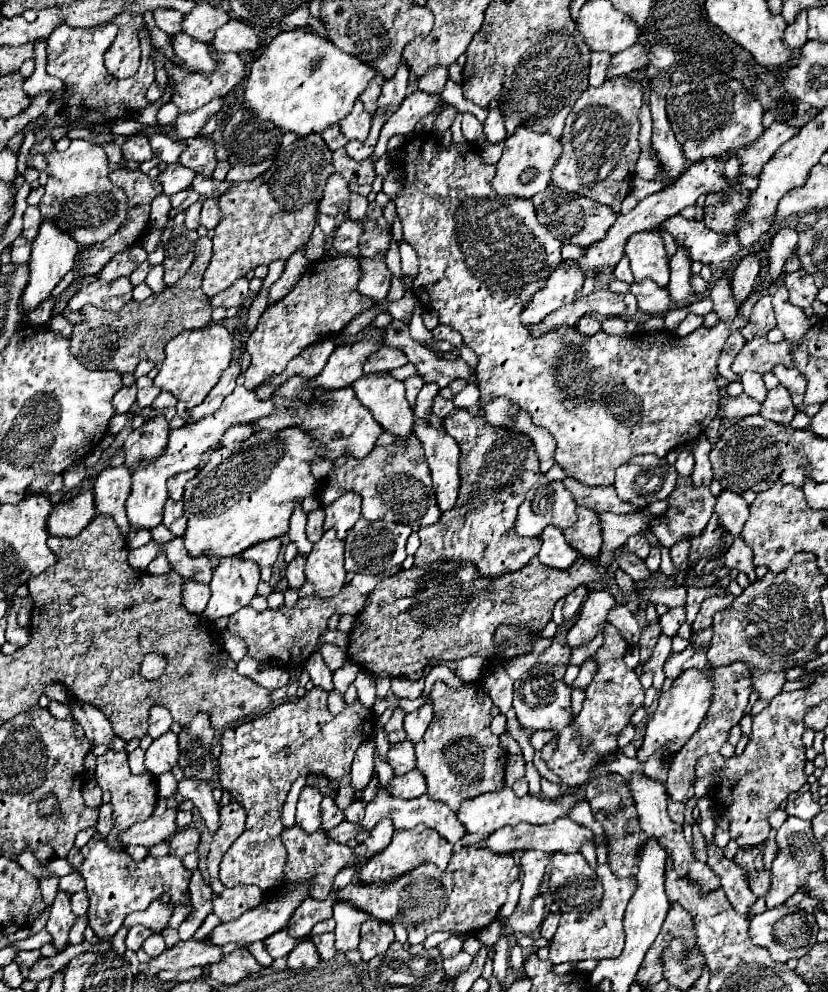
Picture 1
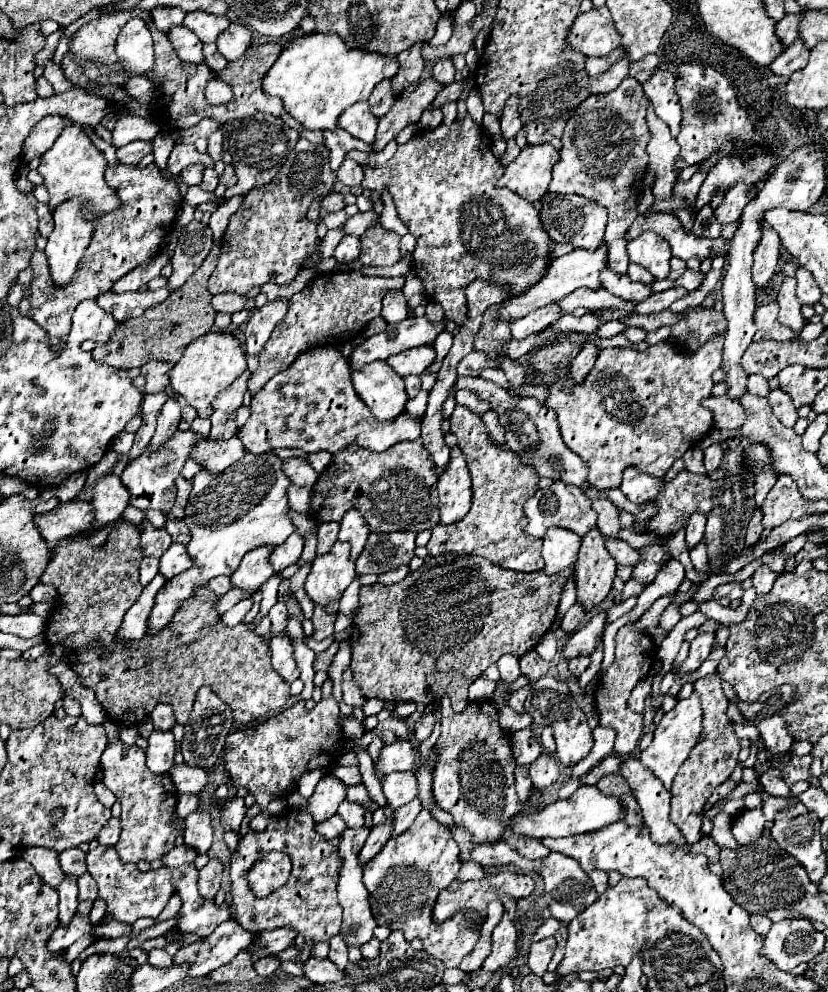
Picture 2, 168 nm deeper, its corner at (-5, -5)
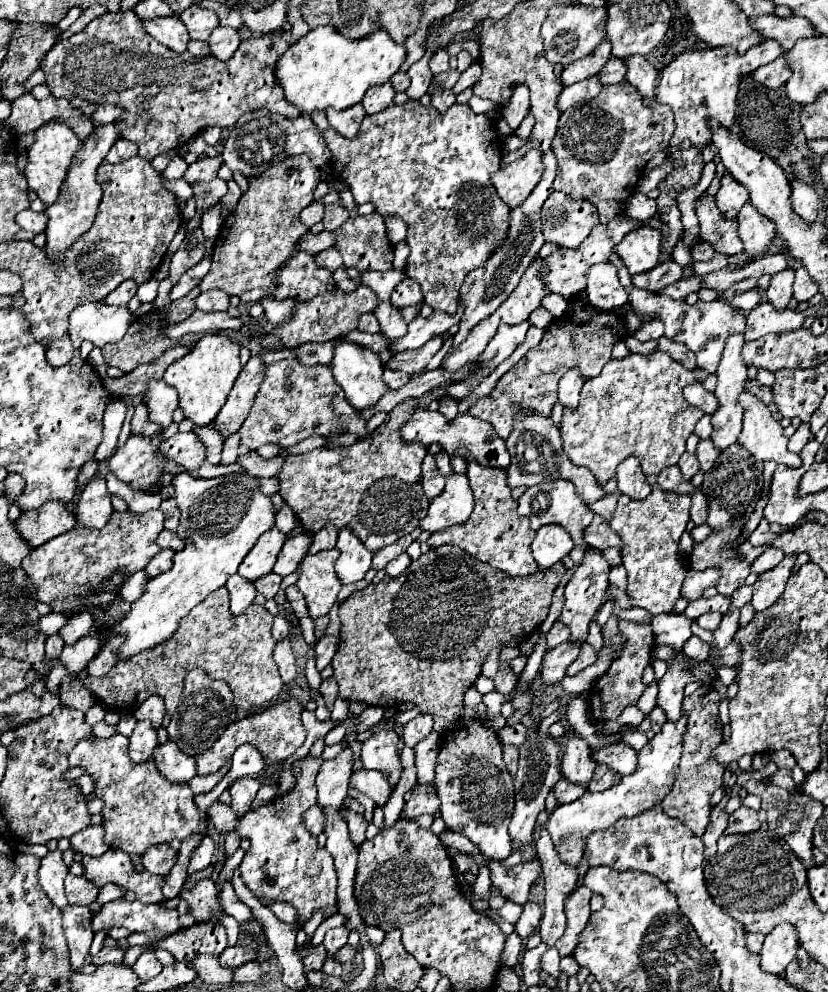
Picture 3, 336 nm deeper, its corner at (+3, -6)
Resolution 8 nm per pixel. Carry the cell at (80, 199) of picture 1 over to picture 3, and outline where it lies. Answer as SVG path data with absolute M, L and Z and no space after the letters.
M46 121L34 135L34 143L28 147L28 163L24 167L24 175L28 179L28 185L36 195L44 201L44 205L54 203L58 197L58 189L66 177L66 169L74 157L74 153L80 149L80 139L74 135L74 131L58 121Z

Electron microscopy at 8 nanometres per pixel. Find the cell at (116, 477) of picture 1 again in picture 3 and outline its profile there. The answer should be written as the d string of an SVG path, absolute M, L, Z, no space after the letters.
M94 477L80 493L76 513L74 513L78 525L90 529L102 529L108 523L112 511L114 509L110 503L110 493L106 489L106 479Z

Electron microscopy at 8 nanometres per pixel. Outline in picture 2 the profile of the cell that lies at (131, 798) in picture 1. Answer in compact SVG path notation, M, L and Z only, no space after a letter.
M110 742L100 758L100 766L104 772L102 782L108 790L114 792L118 802L122 804L122 834L118 844L114 846L122 862L138 864L140 860L152 862L156 858L166 856L174 848L176 836L182 834L182 824L178 830L170 826L170 816L174 812L178 792L170 782L168 774L152 774L146 766L144 750L138 746L126 746L122 742Z

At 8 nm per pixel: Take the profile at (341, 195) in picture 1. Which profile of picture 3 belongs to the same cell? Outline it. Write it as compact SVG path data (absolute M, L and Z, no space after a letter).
M312 203L312 205L308 205L304 211L302 211L302 215L300 215L300 221L310 229L312 225L316 225L318 221L322 221L322 215L324 215L324 205L320 205L320 203Z

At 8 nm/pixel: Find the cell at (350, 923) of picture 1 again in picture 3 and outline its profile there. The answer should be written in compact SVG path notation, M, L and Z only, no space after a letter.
M326 807L324 811L324 833L328 837L326 849L334 857L338 871L338 909L342 915L350 917L346 927L350 931L362 931L362 917L358 913L358 905L354 899L354 875L356 875L356 859L358 847L350 841L346 819L342 819L340 809Z

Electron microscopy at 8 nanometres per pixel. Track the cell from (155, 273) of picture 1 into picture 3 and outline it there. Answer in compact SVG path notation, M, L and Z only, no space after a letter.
M150 279L150 281L142 283L138 287L138 293L136 293L140 303L152 303L156 299L156 295L158 295L158 281L156 279Z

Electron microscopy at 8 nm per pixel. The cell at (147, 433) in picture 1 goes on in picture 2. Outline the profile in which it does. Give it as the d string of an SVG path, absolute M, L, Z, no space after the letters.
M168 398L158 414L158 426L148 444L148 450L156 450L158 446L162 446L162 442L168 442L170 436L178 430L178 422L180 422L180 404L174 398Z

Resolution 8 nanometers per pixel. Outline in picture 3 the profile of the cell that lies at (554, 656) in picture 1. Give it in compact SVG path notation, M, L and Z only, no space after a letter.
M584 643L582 645L582 649L580 649L580 655L578 655L578 659L568 667L568 675L576 675L578 671L582 671L582 669L586 669L586 667L590 667L594 661L596 661L596 657L598 657L598 653L588 645L588 643Z

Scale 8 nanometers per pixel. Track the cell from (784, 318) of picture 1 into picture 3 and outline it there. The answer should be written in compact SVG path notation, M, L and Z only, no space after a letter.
M786 269L782 273L772 275L770 287L766 289L766 297L776 309L786 309L786 305L792 297L792 283L794 283L794 271L792 269Z

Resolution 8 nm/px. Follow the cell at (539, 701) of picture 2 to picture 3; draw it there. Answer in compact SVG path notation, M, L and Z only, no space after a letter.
M574 733L566 735L564 753L562 753L562 775L572 783L588 787L594 767L596 761L592 759L590 745Z

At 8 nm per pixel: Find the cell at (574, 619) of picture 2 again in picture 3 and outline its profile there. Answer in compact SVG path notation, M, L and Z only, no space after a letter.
M556 621L554 625L552 625L552 629L548 631L548 635L546 635L546 649L554 649L554 647L558 647L562 641L566 641L570 637L570 631L564 627L564 623L560 623L560 621Z

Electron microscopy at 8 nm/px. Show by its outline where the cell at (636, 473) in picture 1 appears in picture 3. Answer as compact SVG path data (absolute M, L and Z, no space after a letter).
M628 457L618 465L616 479L618 479L620 493L632 499L644 499L650 495L650 485L646 481L646 475L640 469L640 459L636 457Z

